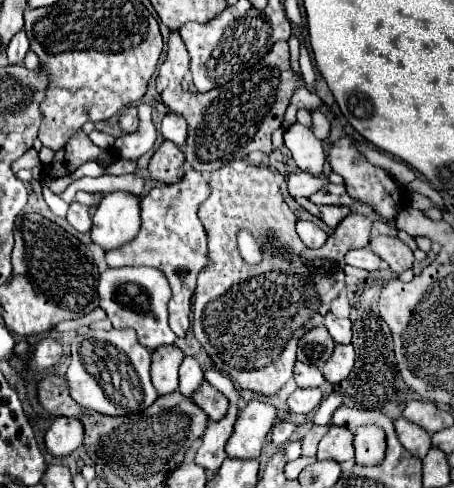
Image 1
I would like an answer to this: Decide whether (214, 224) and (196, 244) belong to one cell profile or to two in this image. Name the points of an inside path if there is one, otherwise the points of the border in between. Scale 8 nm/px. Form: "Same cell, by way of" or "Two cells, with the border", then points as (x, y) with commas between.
Two cells, with the border (191, 324), (193, 296), (197, 285), (197, 278), (209, 265), (208, 236), (200, 221), (198, 211), (200, 205), (210, 196), (210, 185)

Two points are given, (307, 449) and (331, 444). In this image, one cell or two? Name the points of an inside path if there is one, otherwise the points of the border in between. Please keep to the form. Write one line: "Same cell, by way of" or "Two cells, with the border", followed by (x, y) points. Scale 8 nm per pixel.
Two cells, with the border (317, 456), (317, 448), (320, 444), (320, 441), (324, 438), (324, 435), (326, 435), (326, 433), (328, 433), (328, 431), (333, 427), (333, 425)

